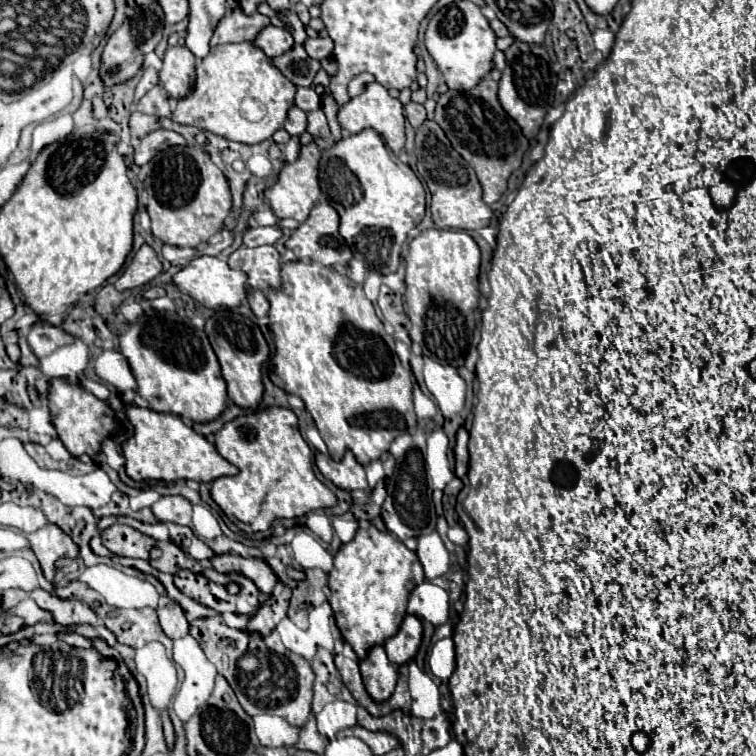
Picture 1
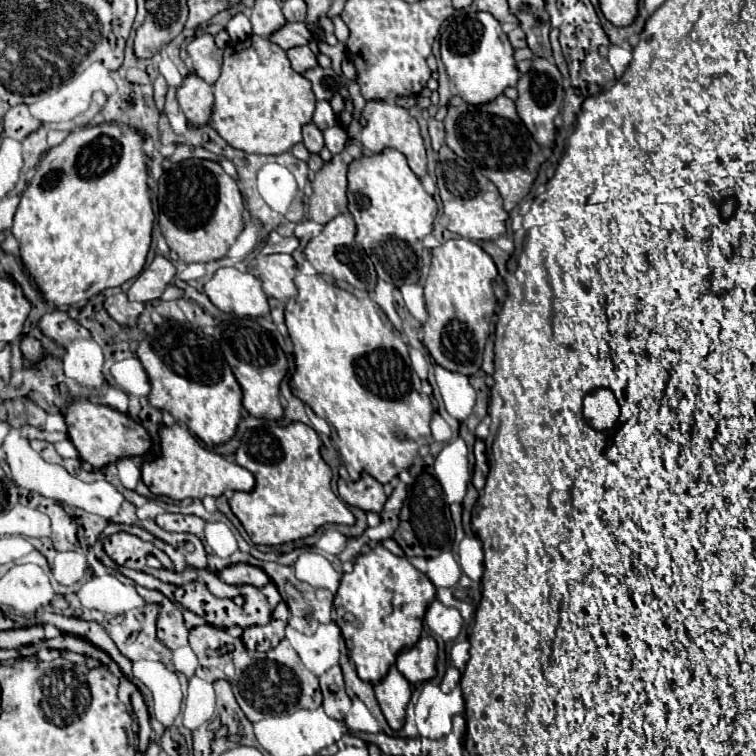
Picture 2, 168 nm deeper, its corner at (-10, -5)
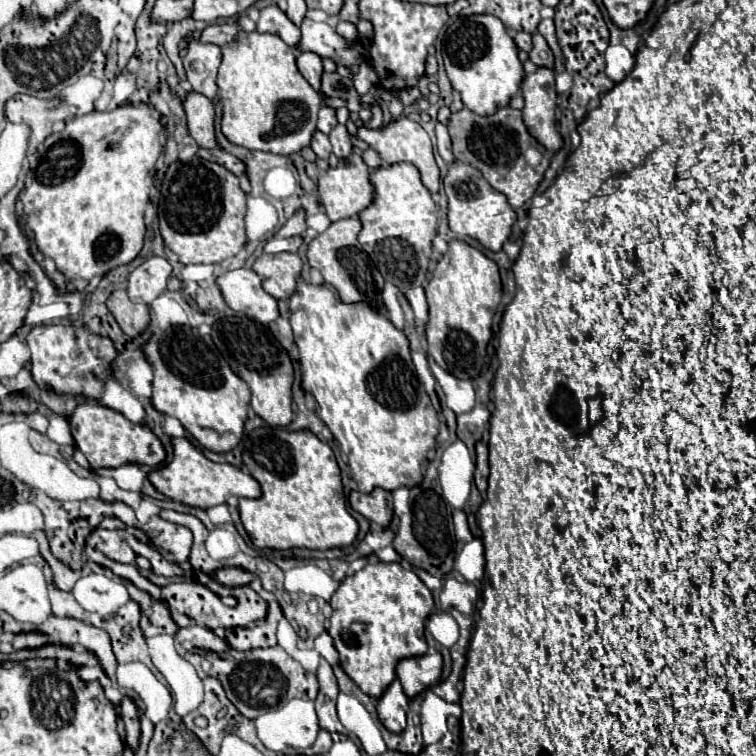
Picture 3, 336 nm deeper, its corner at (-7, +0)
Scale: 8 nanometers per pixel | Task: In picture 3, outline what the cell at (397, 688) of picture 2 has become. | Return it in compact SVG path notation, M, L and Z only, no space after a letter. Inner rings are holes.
M398 679L384 691L384 695L378 699L376 707L378 707L378 717L380 717L382 725L390 733L400 733L406 729L408 697Z

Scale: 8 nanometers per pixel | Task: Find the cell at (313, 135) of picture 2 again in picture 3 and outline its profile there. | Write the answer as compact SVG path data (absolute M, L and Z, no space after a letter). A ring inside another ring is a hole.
M320 131L314 133L310 147L314 149L314 153L316 153L320 159L328 159L330 153L332 153L332 143L330 143L330 139L328 139L324 133L320 133Z

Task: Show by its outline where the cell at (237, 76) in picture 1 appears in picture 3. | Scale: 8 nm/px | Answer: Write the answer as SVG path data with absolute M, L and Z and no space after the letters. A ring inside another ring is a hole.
M238 31L234 41L222 45L218 87L224 105L222 133L240 147L276 155L300 153L316 133L320 97L300 75L294 49L278 35Z

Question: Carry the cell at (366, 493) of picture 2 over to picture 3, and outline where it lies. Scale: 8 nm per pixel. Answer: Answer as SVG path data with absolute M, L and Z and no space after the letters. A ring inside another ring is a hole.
M374 489L370 495L352 491L350 493L350 505L356 513L364 515L368 521L378 523L380 527L390 527L394 519L394 501L392 493L384 489Z

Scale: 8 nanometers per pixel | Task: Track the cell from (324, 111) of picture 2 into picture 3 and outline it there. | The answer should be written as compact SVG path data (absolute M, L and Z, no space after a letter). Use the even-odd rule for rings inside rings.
M322 107L320 109L320 113L318 113L318 129L322 131L322 133L330 133L332 131L332 127L336 127L338 125L338 121L336 121L336 113L334 113L334 109L330 109L330 107Z

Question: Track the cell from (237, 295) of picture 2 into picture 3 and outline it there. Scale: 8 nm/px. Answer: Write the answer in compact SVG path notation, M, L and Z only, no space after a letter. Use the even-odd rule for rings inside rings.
M252 269L226 271L218 277L218 285L230 309L260 323L270 323L280 317L278 301L262 289L262 279Z

